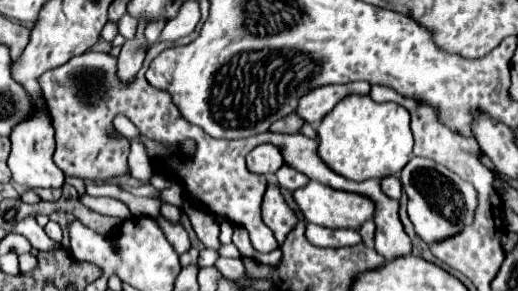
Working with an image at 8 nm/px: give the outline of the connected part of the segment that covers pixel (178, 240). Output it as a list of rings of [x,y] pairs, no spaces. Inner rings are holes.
[[[158,216],[158,222],[162,224],[162,230],[166,232],[166,238],[170,240],[170,244],[174,246],[174,250],[176,250],[178,256],[182,256],[184,252],[190,250],[190,240],[188,240],[188,234],[182,228],[182,224],[172,224],[172,222],[164,220],[162,216]]]

